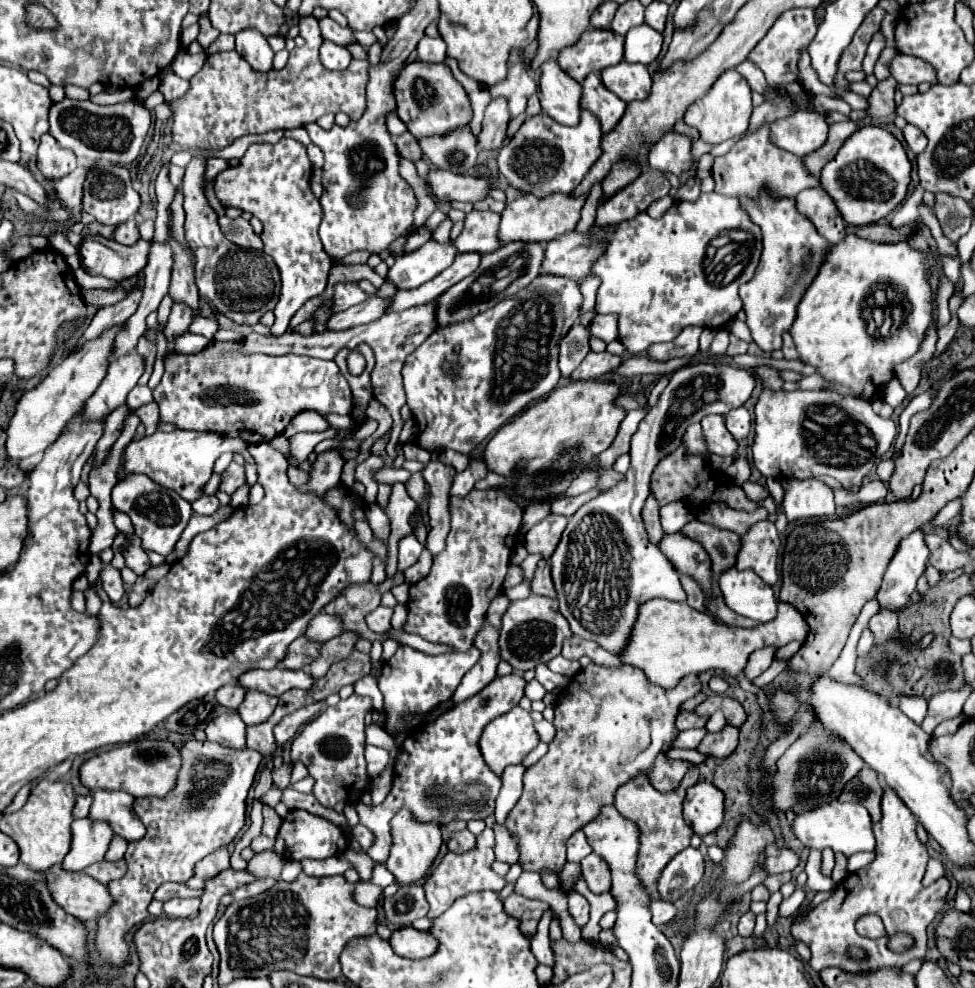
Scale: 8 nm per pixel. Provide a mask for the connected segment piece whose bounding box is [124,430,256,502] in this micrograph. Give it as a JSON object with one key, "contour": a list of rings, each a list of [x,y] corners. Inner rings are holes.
{"contour":[[[188,430],[154,432],[152,436],[128,444],[124,468],[128,474],[146,474],[152,482],[178,492],[188,502],[194,502],[204,494],[204,486],[210,480],[214,462],[222,452],[242,454],[246,462],[256,465],[247,447],[248,444],[240,438],[224,438],[220,434],[210,432],[188,432]]]}

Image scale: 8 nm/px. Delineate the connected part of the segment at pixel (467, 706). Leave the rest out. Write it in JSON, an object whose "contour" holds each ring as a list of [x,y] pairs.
{"contour":[[[520,672],[494,678],[482,692],[472,696],[472,700],[444,712],[436,724],[428,724],[428,728],[420,728],[420,732],[412,730],[412,736],[404,740],[404,748],[398,750],[392,790],[386,800],[378,806],[366,806],[360,800],[354,802],[360,824],[374,834],[374,844],[366,850],[372,860],[386,862],[392,844],[388,822],[400,808],[408,808],[420,822],[434,820],[442,826],[452,820],[486,820],[494,814],[494,800],[502,782],[484,764],[478,750],[478,738],[490,720],[510,712],[522,700],[524,690],[526,680]]]}

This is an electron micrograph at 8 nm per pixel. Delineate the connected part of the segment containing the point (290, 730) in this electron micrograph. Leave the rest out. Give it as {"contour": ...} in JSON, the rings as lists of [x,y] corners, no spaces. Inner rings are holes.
{"contour":[[[318,702],[318,704],[304,706],[304,708],[300,708],[300,710],[296,710],[296,712],[288,714],[288,716],[284,716],[284,718],[280,720],[280,724],[274,728],[276,744],[278,744],[278,746],[282,746],[282,744],[286,744],[288,740],[292,740],[292,738],[298,734],[300,726],[302,726],[304,722],[308,722],[310,718],[314,718],[320,710],[322,710],[322,704]]]}

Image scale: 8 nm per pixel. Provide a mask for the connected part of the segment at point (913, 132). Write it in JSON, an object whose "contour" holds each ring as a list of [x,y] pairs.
{"contour":[[[906,124],[902,132],[904,132],[904,140],[906,140],[906,144],[910,146],[912,152],[918,154],[918,152],[922,152],[926,148],[926,136],[920,132],[920,128]]]}

